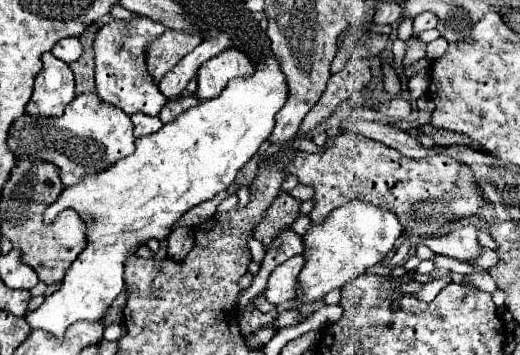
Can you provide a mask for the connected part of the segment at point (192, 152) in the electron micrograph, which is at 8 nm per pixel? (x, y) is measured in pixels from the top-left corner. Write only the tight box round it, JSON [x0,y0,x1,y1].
[26,56,286,338]

